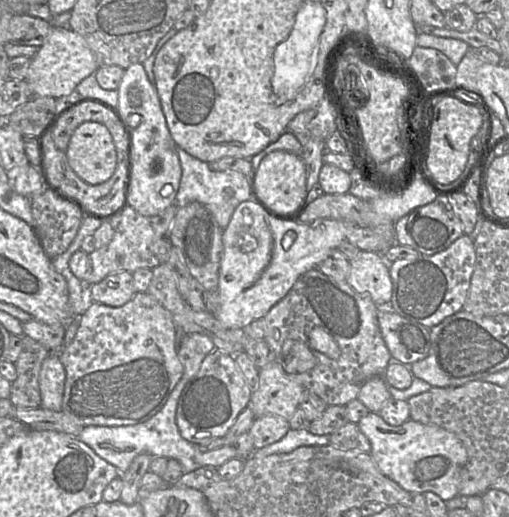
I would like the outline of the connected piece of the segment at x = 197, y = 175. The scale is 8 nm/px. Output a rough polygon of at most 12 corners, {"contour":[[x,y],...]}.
{"contour":[[177,147],[175,205],[198,202],[223,230],[253,199],[248,177],[215,171]]}

